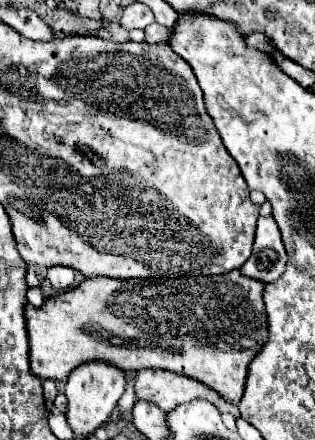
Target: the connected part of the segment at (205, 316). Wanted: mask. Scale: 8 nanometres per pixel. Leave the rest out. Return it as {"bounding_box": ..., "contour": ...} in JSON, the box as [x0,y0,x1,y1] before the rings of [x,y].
{"bounding_box":[26,271,268,405],"contour":[[[230,271],[222,275],[210,275],[210,277],[172,277],[172,279],[110,279],[110,277],[92,277],[80,283],[76,289],[56,295],[48,301],[44,301],[42,309],[34,309],[32,305],[26,305],[26,325],[28,325],[28,339],[30,339],[30,367],[32,373],[40,379],[52,379],[62,381],[66,379],[76,367],[88,363],[88,361],[106,361],[124,373],[128,371],[140,371],[140,369],[164,369],[174,371],[178,375],[186,375],[190,379],[198,379],[200,383],[210,385],[218,395],[222,395],[226,401],[238,405],[242,399],[242,391],[246,387],[246,371],[248,365],[254,361],[254,355],[262,351],[268,339],[268,319],[266,319],[266,307],[262,303],[262,291],[266,283],[258,283],[258,279],[250,279],[242,275],[242,271]]]}

